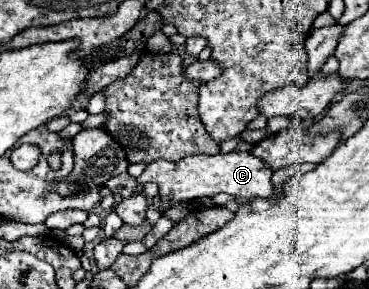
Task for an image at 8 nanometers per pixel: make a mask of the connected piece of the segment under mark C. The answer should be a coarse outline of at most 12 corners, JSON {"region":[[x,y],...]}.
{"region":[[251,152],[155,160],[159,212],[231,194],[271,198],[271,170]]}

